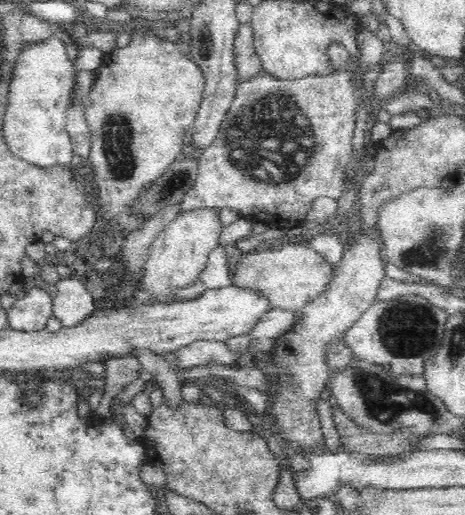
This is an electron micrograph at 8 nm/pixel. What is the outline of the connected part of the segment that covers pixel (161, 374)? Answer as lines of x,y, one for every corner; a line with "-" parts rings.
134,349
135,359
148,373
152,374
152,385
161,388
162,402
173,409
183,403
181,380
172,370
172,363
166,361
165,356
158,355
149,349

